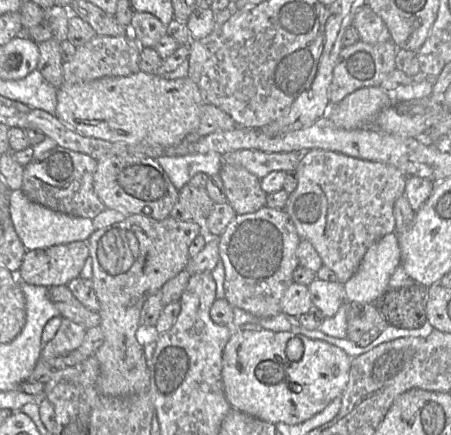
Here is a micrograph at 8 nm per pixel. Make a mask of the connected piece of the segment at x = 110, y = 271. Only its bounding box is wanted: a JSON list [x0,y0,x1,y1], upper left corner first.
[87,214,208,397]

